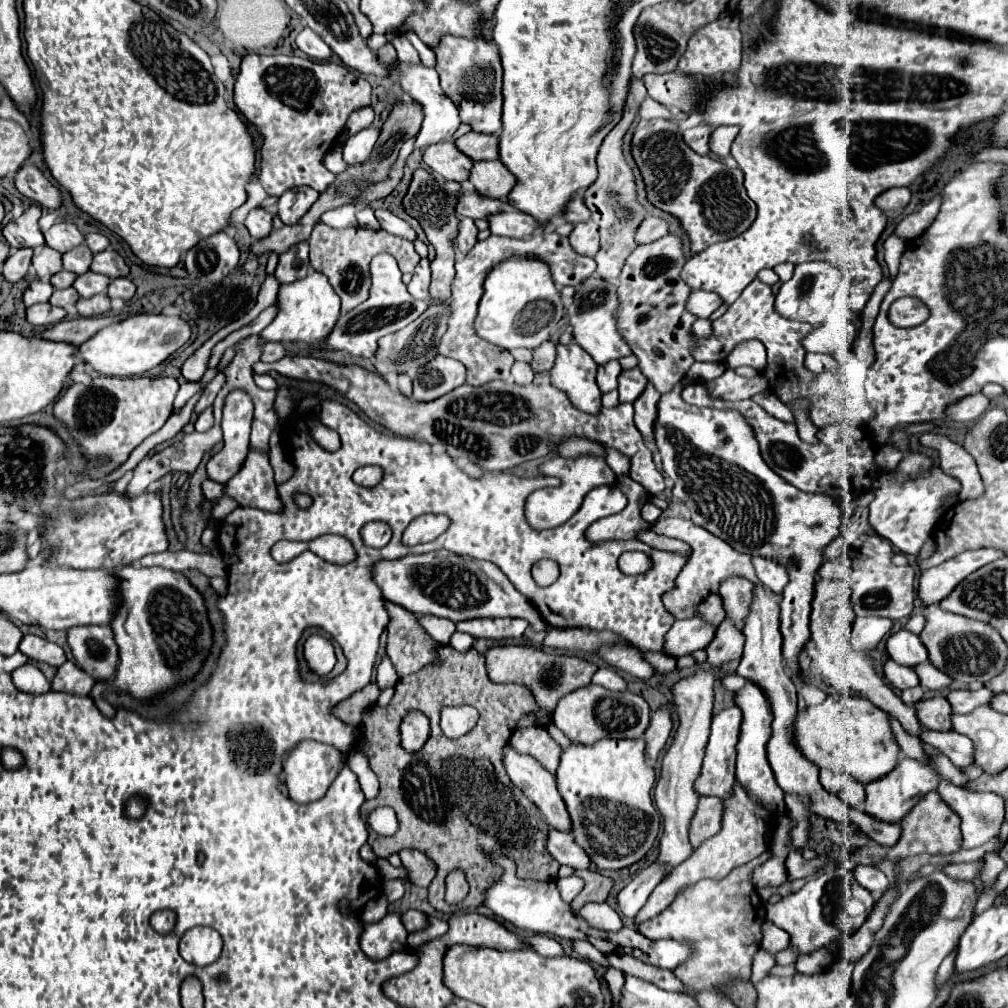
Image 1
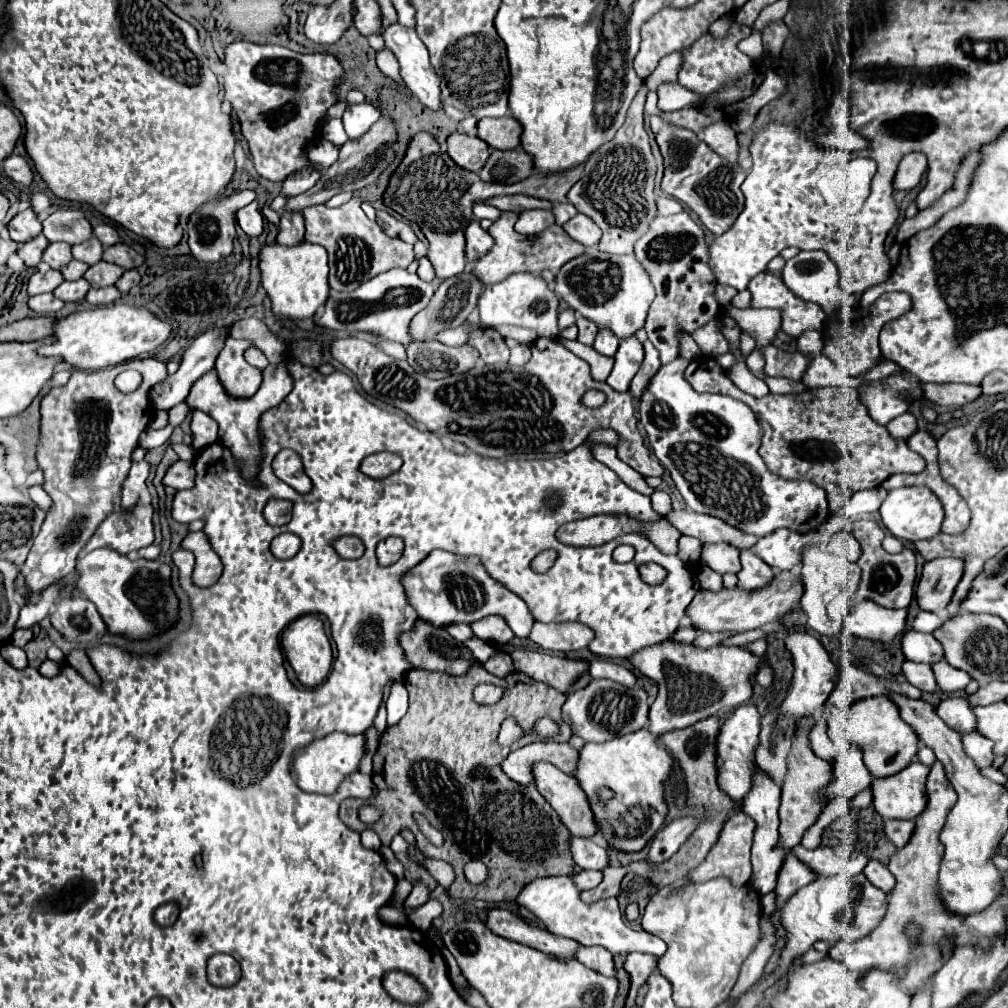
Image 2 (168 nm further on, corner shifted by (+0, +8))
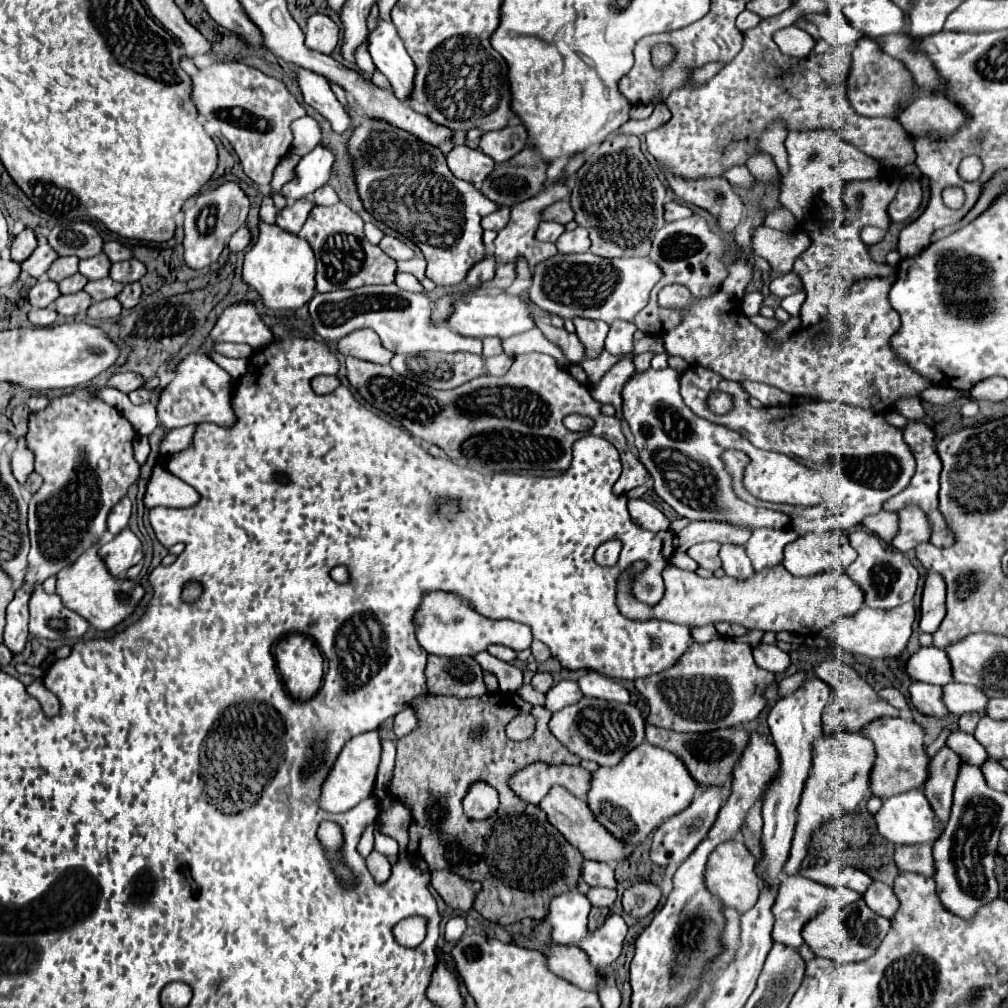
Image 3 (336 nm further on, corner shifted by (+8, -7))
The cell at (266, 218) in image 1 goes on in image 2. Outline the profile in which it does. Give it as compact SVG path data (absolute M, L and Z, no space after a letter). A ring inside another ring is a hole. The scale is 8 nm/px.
M251 202L249 206L241 208L237 212L237 220L239 220L239 226L243 228L243 232L247 236L259 236L265 228L265 218L263 218L257 202Z

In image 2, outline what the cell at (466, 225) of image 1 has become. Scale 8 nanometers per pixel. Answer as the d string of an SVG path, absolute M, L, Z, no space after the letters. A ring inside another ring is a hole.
M473 220L467 226L465 238L467 238L467 260L479 260L493 248L493 238L489 236L487 230L479 226L477 220Z

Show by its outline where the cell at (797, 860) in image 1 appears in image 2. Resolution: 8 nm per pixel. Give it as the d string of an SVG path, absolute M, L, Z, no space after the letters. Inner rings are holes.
M795 846L793 852L803 864L807 864L819 876L833 876L833 874L857 876L869 862L869 858L863 852L851 846L833 846L833 848L819 846L815 850Z

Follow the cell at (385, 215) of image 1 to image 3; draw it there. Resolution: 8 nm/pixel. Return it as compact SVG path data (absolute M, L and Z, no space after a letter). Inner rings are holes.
M385 235L383 239L381 239L381 243L379 243L379 247L389 255L389 257L393 257L395 261L403 261L403 259L411 259L415 253L413 253L413 249L407 245L407 243L403 243L401 239L397 239L397 237L391 237L391 235Z

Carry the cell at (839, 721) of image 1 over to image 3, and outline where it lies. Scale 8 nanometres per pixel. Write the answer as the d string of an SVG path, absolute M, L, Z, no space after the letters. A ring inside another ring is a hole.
M881 717L869 723L869 727L861 729L869 739L873 739L877 759L873 763L871 779L871 793L879 799L887 799L899 795L909 789L921 789L927 779L927 765L929 759L925 755L925 733L915 721L905 721L901 717Z

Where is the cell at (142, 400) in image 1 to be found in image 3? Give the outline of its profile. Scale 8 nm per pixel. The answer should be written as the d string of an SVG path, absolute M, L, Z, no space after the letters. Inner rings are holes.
M115 373L103 385L87 385L75 389L67 395L53 399L47 409L29 413L29 433L27 447L35 455L35 473L43 477L41 489L29 501L29 535L31 535L31 551L29 551L29 569L25 575L25 583L15 591L15 599L7 607L7 625L5 625L5 645L17 655L23 651L29 631L29 595L35 585L41 585L45 579L55 577L57 571L73 565L81 551L87 551L91 545L97 545L107 531L107 515L125 495L131 483L139 477L139 463L133 459L133 425L119 413L117 407L105 403L97 393L103 387L113 387L121 393L131 393L145 387L143 375L137 373Z

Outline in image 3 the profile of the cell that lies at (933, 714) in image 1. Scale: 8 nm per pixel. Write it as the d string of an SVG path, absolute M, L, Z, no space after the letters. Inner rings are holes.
M955 729L949 733L947 747L953 749L965 763L981 765L987 761L987 751L983 749L983 745L971 733L965 733L961 729Z

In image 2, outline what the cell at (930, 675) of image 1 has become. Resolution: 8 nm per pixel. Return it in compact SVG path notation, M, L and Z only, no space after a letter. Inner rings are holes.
M945 660L933 664L931 668L933 668L933 672L935 672L935 678L937 678L939 688L941 688L945 694L961 692L961 690L965 690L965 686L973 680L967 672L961 672L961 670L957 670L957 668L949 666Z

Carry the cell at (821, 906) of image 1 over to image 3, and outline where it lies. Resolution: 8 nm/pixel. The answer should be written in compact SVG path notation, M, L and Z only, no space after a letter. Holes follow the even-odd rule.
M863 899L857 903L851 903L849 907L837 911L837 909L823 909L819 911L813 919L809 919L803 929L801 937L805 945L817 955L817 957L827 957L837 963L853 963L853 961L863 961L873 955L877 945L883 941L883 937L889 931L889 919L873 913ZM853 907L853 911L851 911ZM853 919L853 921L851 921ZM853 923L853 927L851 927Z

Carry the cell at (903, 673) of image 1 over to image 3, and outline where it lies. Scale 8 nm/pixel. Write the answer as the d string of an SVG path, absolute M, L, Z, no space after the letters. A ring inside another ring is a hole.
M911 683L909 687L911 693L911 703L915 709L923 715L935 715L935 717L945 717L949 715L947 707L941 701L941 687L939 685L929 685L929 683Z

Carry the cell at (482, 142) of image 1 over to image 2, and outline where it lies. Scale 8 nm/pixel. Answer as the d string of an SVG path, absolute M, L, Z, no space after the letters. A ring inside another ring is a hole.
M513 116L503 118L483 118L477 124L479 138L485 140L491 148L513 150L521 144L521 124Z

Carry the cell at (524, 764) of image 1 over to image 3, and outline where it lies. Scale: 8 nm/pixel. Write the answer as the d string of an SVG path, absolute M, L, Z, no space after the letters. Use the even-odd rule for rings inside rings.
M553 785L549 789L549 793L541 799L539 807L547 813L549 823L573 845L581 851L581 855L585 859L593 859L593 861L605 861L605 863L617 863L619 859L625 857L625 845L615 839L613 835L609 835L609 831L605 831L605 827L601 827L597 823L597 819L593 817L593 813L589 811L587 803L575 795L571 795L565 787L561 785Z

